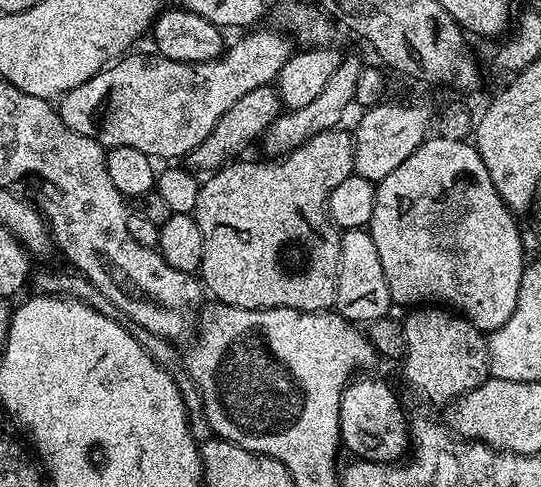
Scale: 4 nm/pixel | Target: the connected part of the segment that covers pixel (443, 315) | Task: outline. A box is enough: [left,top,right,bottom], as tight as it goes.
[401,307,490,402]

